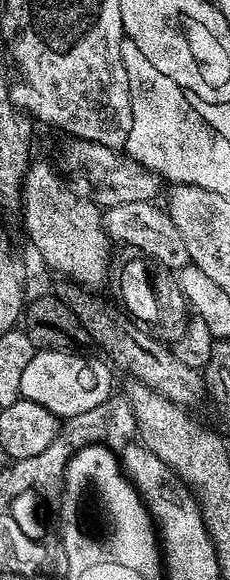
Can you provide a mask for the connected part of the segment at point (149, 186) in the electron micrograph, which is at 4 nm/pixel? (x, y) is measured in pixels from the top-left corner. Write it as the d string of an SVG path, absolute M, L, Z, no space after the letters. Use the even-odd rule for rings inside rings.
M66 138L63 141L58 148L58 160L56 159L59 173L76 195L91 200L99 208L105 210L112 206L120 206L123 202L154 202L159 199L158 195L163 195L162 177L140 166L140 162L123 154L119 149L109 148L91 140Z

